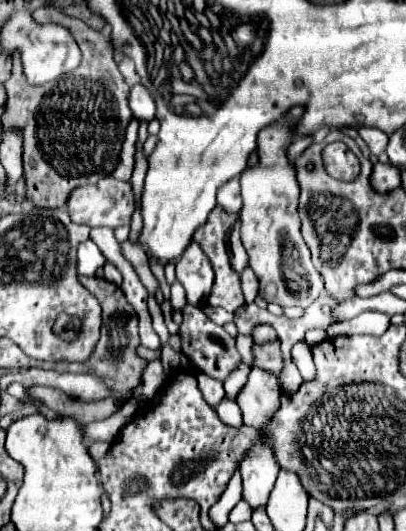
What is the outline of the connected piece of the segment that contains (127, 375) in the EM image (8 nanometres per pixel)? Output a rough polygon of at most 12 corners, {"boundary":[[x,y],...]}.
{"boundary":[[79,276],[103,308],[101,338],[83,364],[115,394],[143,384],[137,314],[119,286]]}

